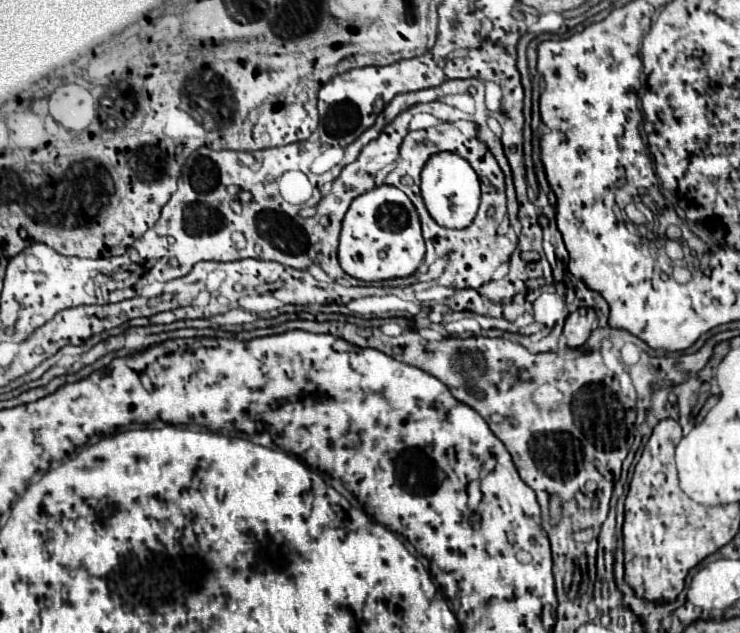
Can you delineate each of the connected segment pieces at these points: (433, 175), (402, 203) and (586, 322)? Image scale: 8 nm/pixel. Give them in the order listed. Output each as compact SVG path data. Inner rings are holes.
M456 153L432 155L422 171L422 197L430 215L438 217L438 225L448 229L464 229L472 223L480 205L480 181L468 161Z
M380 185L372 191L356 197L342 221L338 261L342 269L362 281L382 281L412 275L426 253L418 213L408 195L398 187ZM388 231L396 235L398 243L388 239Z
M586 307L574 311L566 317L564 335L568 339L568 347L580 347L586 343L586 339L590 337L594 319L596 319L594 309L586 309Z

